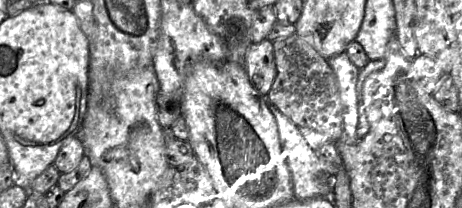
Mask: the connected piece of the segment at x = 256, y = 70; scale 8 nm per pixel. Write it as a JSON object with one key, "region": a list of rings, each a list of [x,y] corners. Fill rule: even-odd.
{"region":[[[272,41],[253,42],[244,59],[249,80],[268,100],[268,94],[277,77],[277,66]]]}

